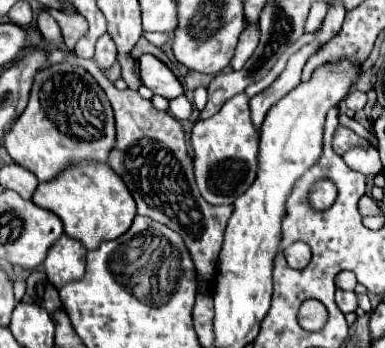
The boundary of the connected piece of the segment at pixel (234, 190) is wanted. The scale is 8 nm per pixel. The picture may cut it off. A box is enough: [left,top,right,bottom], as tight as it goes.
[190,93,258,205]

